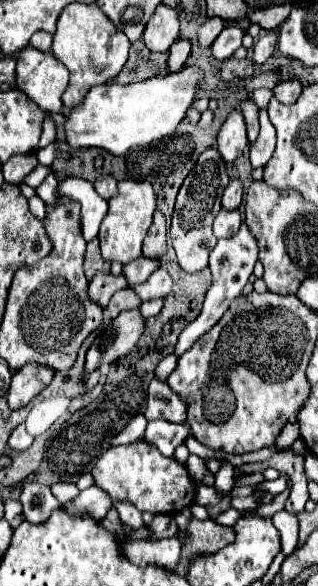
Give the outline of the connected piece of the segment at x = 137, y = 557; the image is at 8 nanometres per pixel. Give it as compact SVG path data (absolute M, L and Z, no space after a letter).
M163 538L157 542L147 540L123 540L119 542L123 558L145 568L145 566L161 566L171 570L179 560L179 540Z

